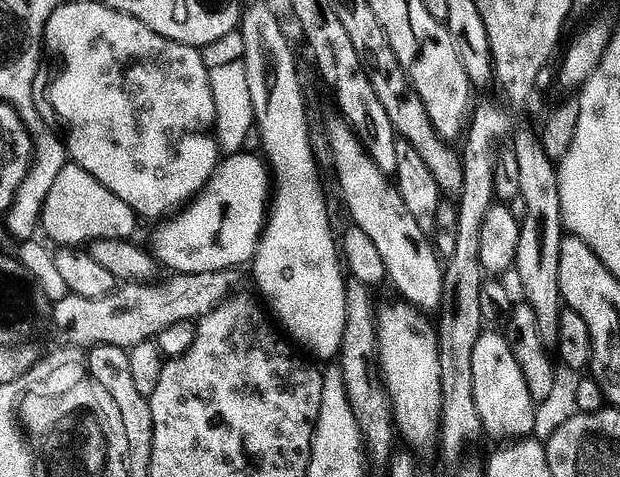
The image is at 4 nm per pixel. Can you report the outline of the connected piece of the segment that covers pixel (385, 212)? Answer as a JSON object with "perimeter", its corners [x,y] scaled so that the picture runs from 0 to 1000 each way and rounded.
{"perimeter":[[[552,247],[527,258],[531,304],[539,338],[537,367],[547,373],[553,426],[566,440],[565,465],[582,480],[608,514],[619,564],[648,625],[677,654],[700,654],[715,639],[715,562],[708,535],[694,509],[690,486],[673,472],[666,447],[653,438],[647,405],[635,382],[608,350],[573,273]]]}

